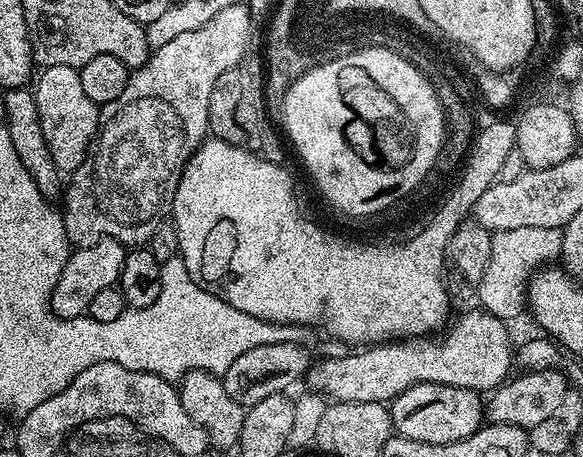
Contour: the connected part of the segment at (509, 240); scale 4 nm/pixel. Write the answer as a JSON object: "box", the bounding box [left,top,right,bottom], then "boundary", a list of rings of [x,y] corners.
{"box":[475,227,563,322],"boundary":[[[521,227],[520,230],[499,231],[492,235],[490,246],[489,266],[486,273],[482,275],[482,280],[475,286],[475,292],[481,302],[480,307],[504,322],[511,322],[511,319],[520,316],[526,309],[526,289],[530,279],[548,262],[558,259],[563,248],[563,232],[560,228],[545,227]]]}

